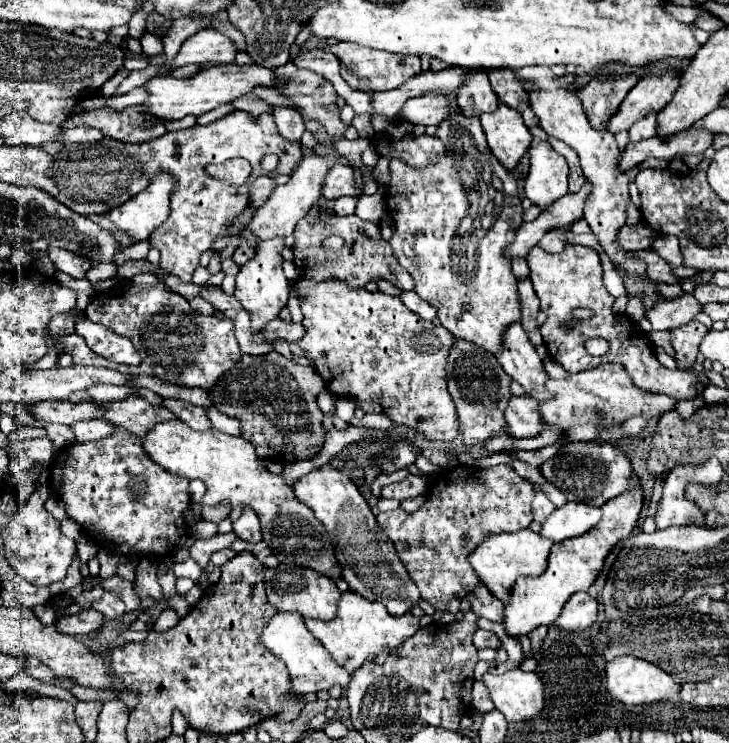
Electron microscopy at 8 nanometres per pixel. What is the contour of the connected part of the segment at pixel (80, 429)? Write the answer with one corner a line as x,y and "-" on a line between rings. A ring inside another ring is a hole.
82,420
82,422
70,424
70,430
76,436
76,442
88,442
88,440
104,438
106,434
110,434
112,428
114,426
110,422
104,422
104,420

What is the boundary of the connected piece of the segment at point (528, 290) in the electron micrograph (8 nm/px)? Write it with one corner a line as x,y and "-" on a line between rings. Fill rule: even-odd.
518,278
518,294
520,294
520,302
522,302
522,326
526,332
532,332
538,328
536,324
536,314
540,310
540,304
538,304
538,296
534,294
534,288
532,288
532,282
530,278

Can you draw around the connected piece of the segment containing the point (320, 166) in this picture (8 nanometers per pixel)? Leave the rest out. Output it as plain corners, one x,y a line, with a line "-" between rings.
324,154
304,156
302,162
298,164
298,168
294,170
294,174
290,176
290,182
284,184
284,186
276,186
276,190
272,192
268,202
256,210
248,228
260,240
268,240
268,238
276,238
276,236
282,236
282,238
290,236
294,232
296,222
300,218
304,218
312,206
318,204
318,200
322,196
322,184
324,184
328,170
330,170
330,166
328,166
328,160
326,160

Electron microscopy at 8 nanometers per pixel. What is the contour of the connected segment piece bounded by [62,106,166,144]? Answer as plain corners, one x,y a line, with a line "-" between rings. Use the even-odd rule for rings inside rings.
128,106
122,112
82,112
68,116
68,120
62,124
64,128
87,126
98,128
104,136
124,140
124,142
146,142
154,140
162,134
166,134
166,128
156,122
154,116
142,114
138,106

